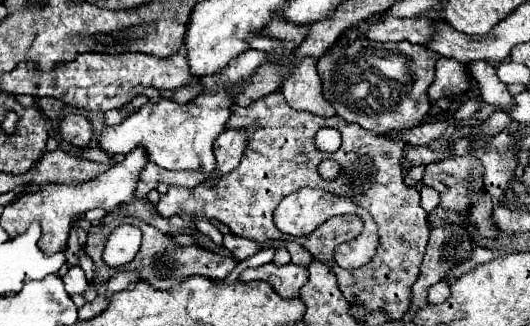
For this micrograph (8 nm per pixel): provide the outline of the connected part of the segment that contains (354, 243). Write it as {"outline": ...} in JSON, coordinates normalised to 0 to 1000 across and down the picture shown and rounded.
{"outline":[[[687,638],[687,706],[683,718],[660,742],[643,748],[630,773],[632,804],[642,822],[672,828],[687,810],[694,810],[713,761],[713,693],[702,669],[702,656]]]}

